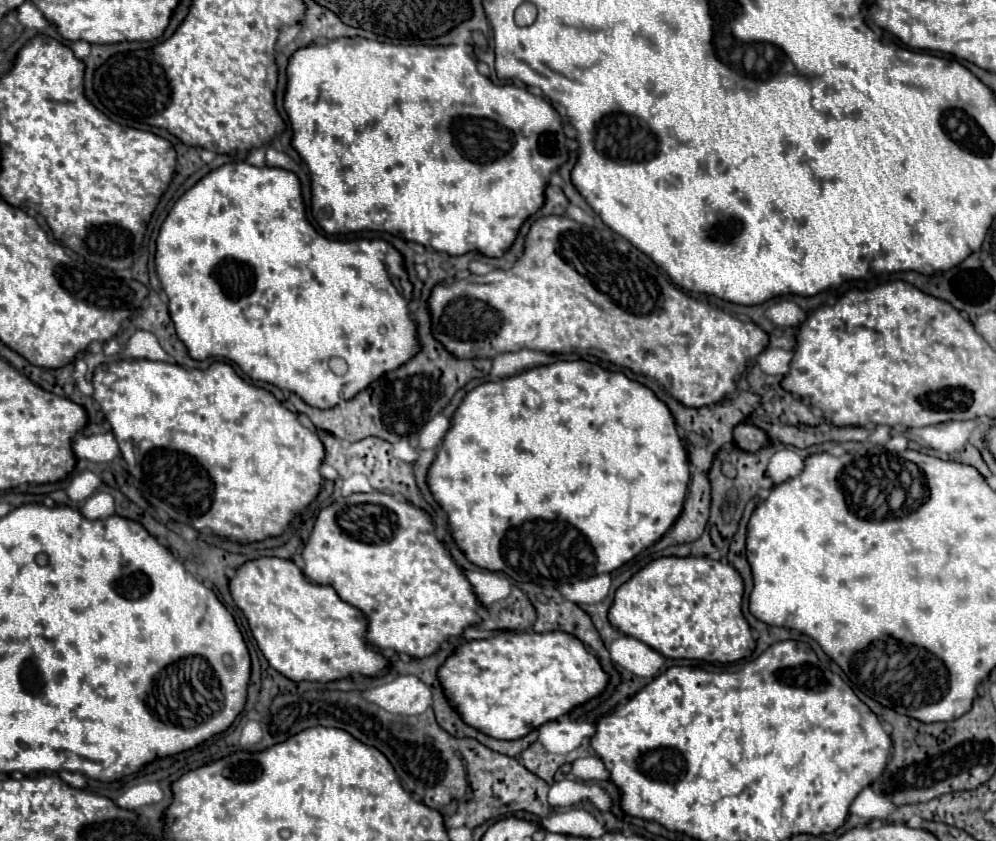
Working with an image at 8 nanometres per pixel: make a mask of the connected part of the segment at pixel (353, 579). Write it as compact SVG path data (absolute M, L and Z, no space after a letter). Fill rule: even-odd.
M376 490L368 494L350 494L320 510L300 556L304 560L302 572L310 582L332 586L344 602L366 616L366 642L370 646L424 658L434 654L450 636L460 636L464 628L480 622L476 612L480 602L444 544L434 536L434 526L428 514L390 494Z

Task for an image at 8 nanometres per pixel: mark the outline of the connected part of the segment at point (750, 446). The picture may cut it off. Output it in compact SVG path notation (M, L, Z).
M742 422L734 428L734 442L744 452L758 452L768 446L768 436L754 424Z

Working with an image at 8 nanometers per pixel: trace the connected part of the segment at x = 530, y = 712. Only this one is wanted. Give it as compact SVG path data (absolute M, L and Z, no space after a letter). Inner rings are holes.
M500 632L458 646L438 668L438 682L466 724L500 740L516 740L598 696L608 676L598 658L566 632Z

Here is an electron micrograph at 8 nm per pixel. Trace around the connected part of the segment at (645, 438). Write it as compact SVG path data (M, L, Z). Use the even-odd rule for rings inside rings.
M576 360L536 366L522 374L498 382L484 382L470 390L452 416L452 426L442 438L442 444L436 452L436 460L428 468L426 482L434 500L448 514L448 524L458 548L472 564L486 570L504 572L516 582L560 586L604 572L612 572L614 568L628 562L634 554L654 544L682 512L686 486L690 482L690 464L684 444L676 432L674 418L666 404L654 396L654 392L626 378L624 374L610 374L598 364Z

